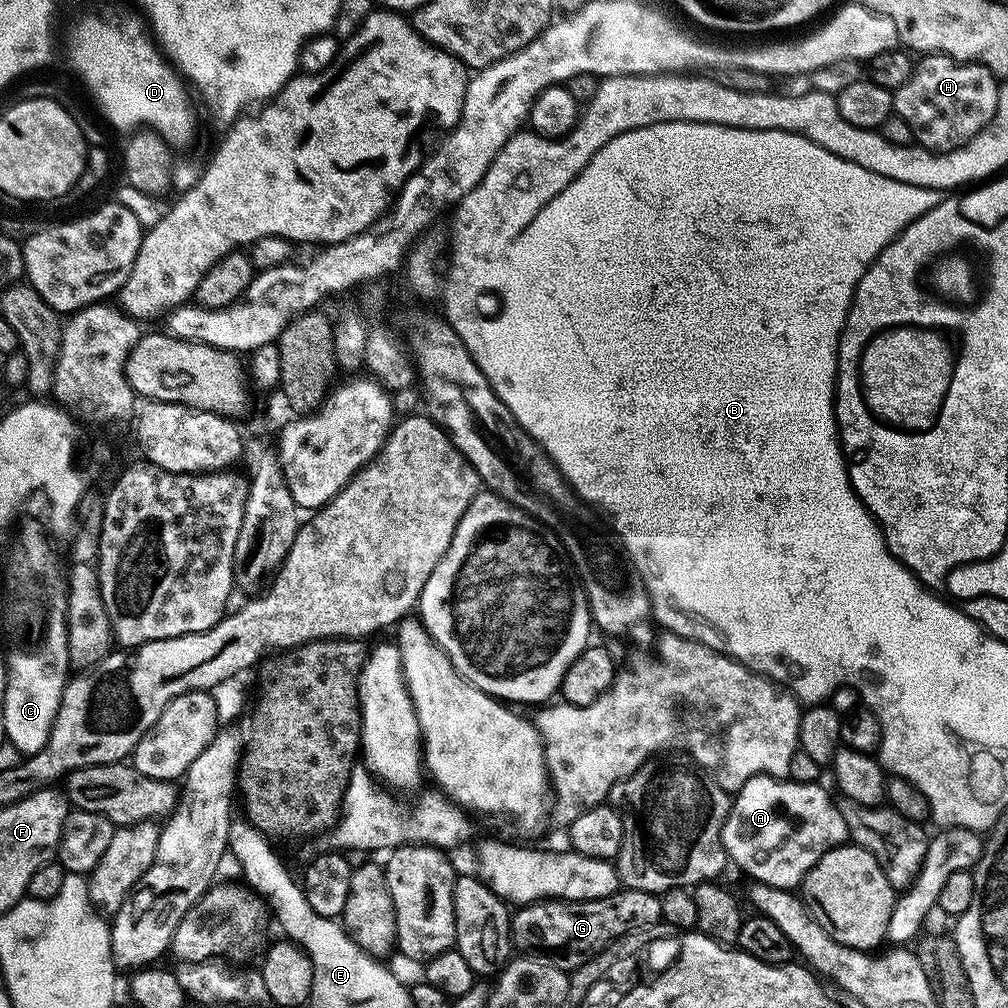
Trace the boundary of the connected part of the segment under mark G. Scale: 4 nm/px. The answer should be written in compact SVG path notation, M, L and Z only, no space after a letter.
M621 887L620 891L606 898L593 900L554 900L551 898L537 900L534 904L517 907L511 913L512 947L521 956L529 956L538 962L546 962L546 966L554 966L570 974L575 968L584 964L585 958L597 956L608 944L613 944L617 938L624 936L627 932L637 932L640 928L661 923L661 914L662 906L657 893L626 887Z

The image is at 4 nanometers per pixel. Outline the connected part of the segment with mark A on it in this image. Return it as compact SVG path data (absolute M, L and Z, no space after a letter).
M755 776L750 778L735 793L732 809L724 823L720 841L729 861L737 864L755 883L774 886L775 888L795 889L805 874L815 866L818 858L832 848L839 848L841 844L849 843L848 827L838 810L833 793L823 788L823 783L813 784L793 783L788 778L775 776Z

